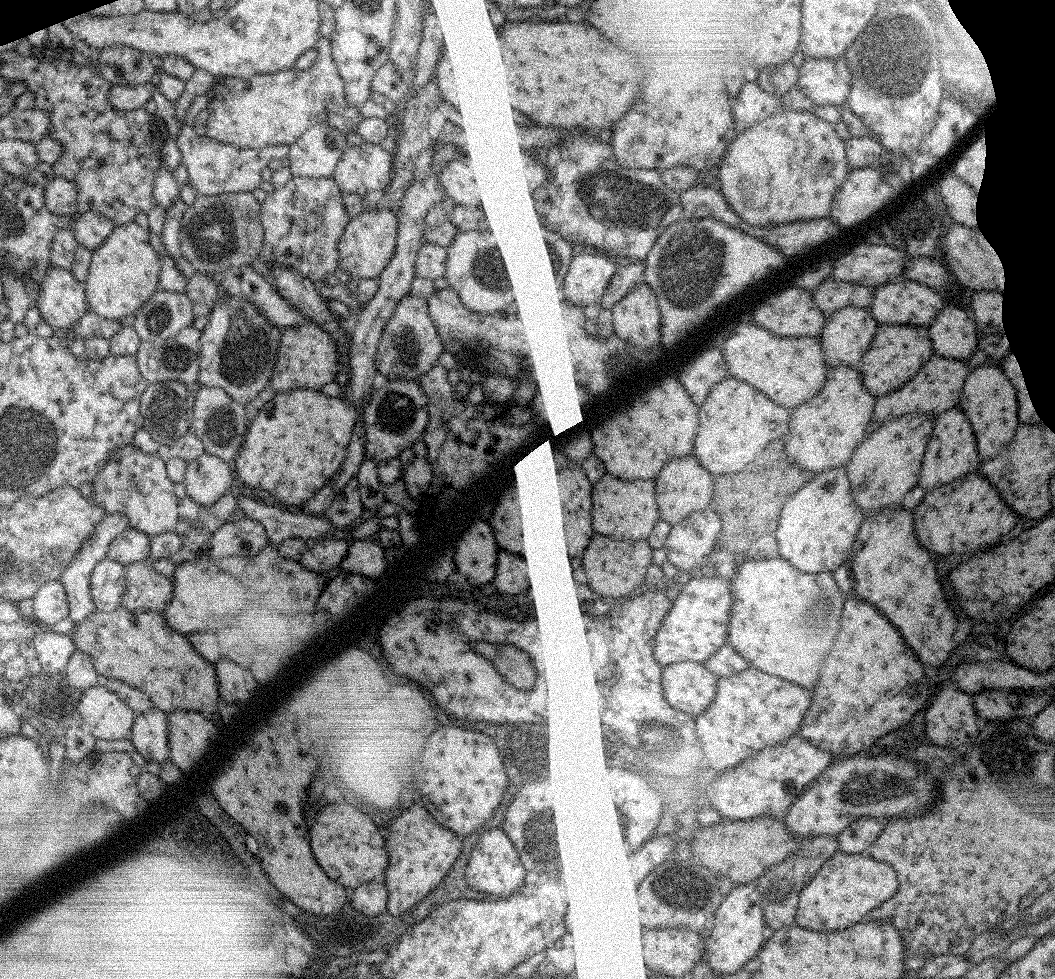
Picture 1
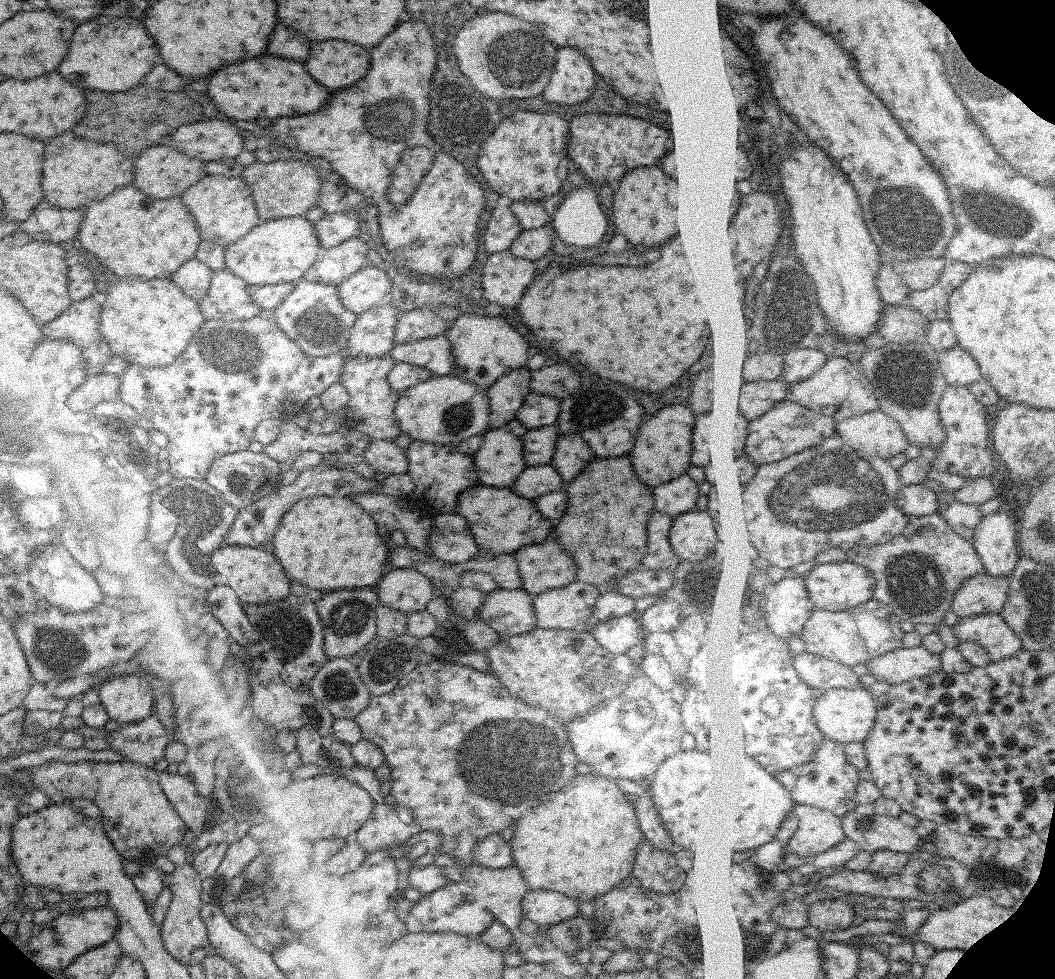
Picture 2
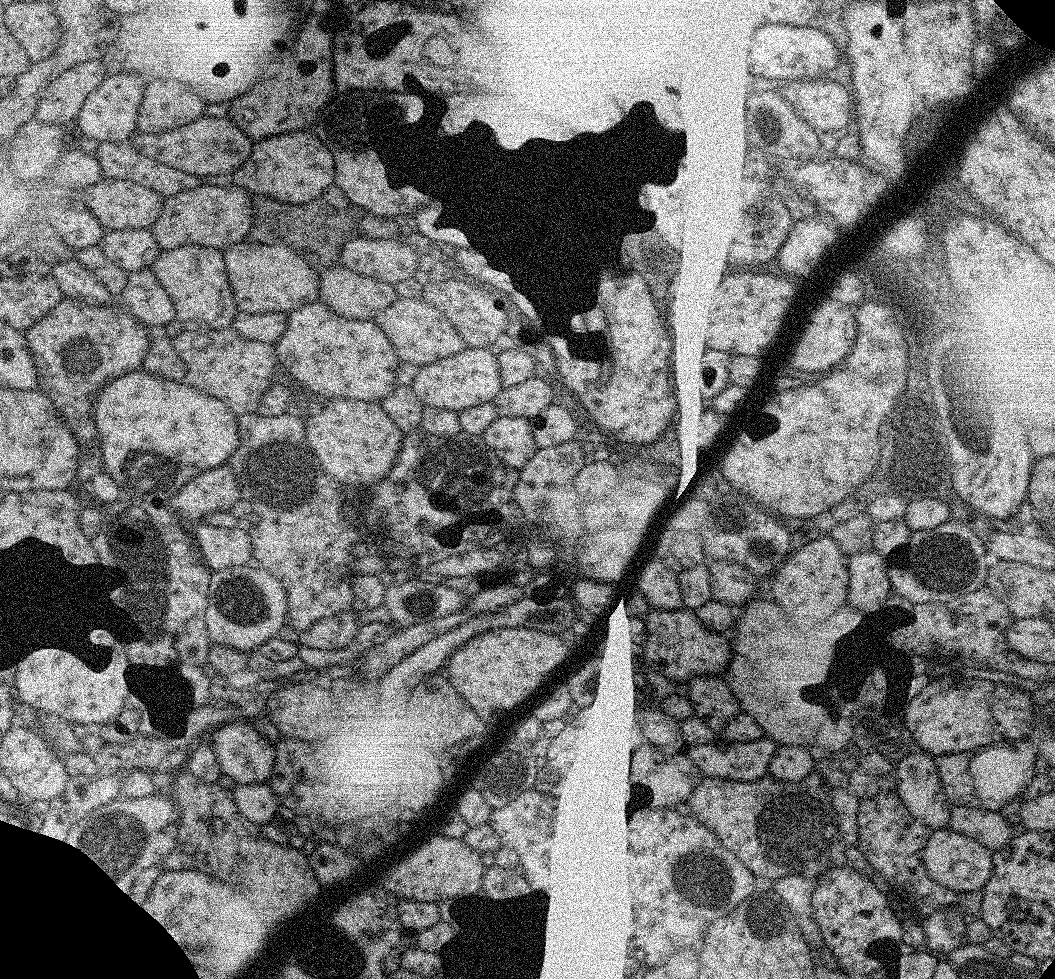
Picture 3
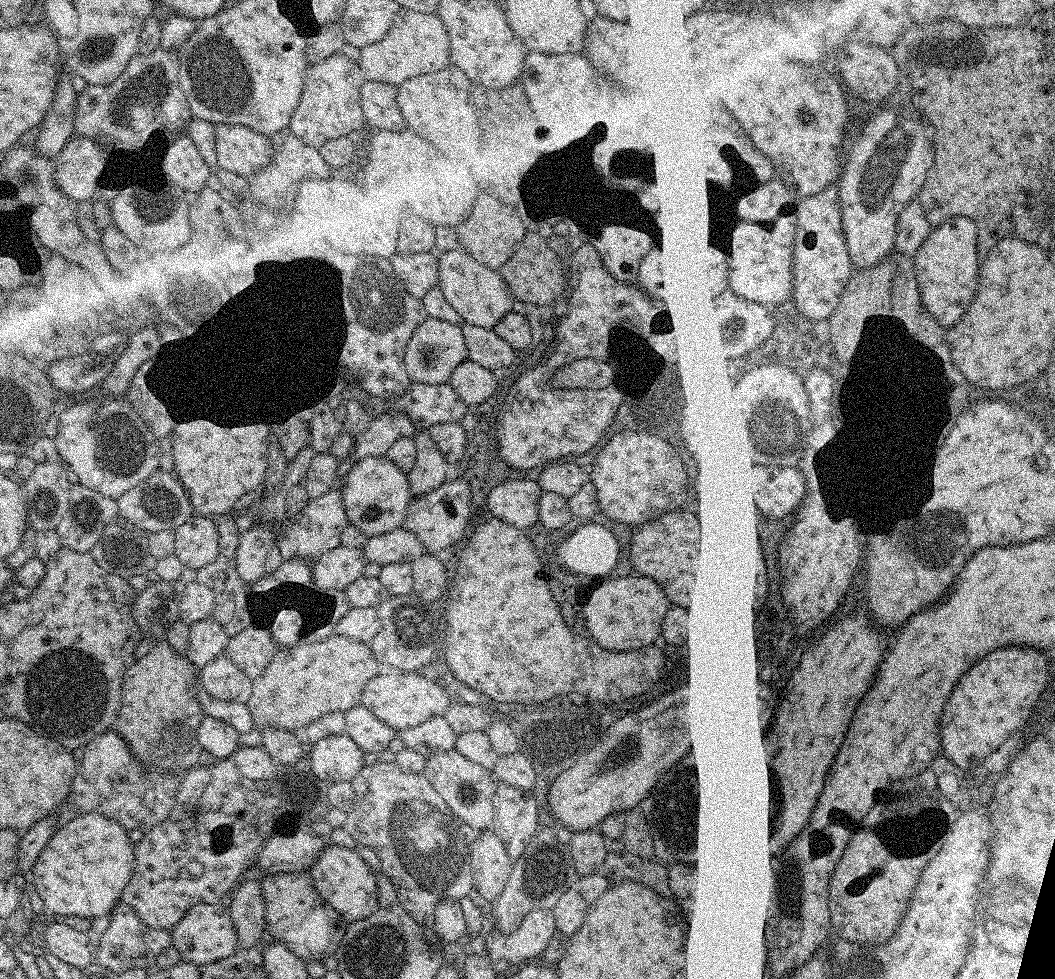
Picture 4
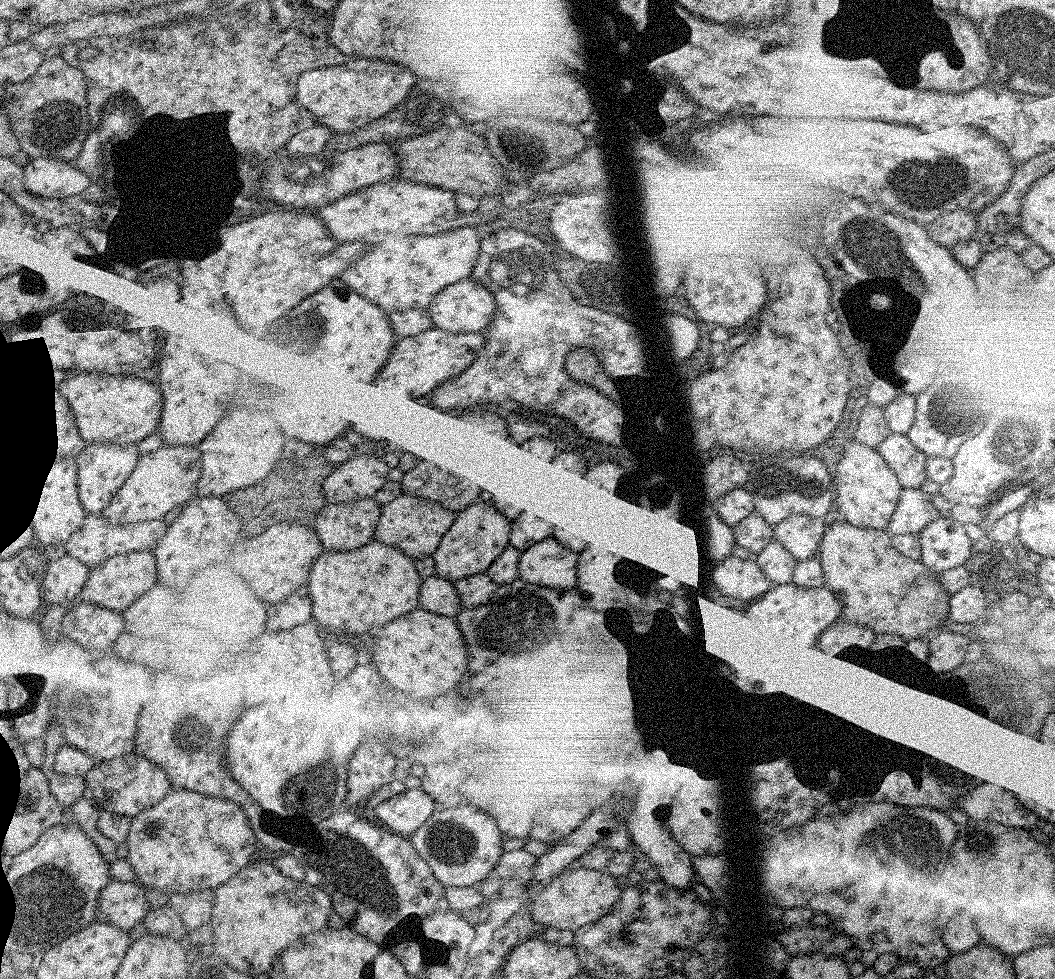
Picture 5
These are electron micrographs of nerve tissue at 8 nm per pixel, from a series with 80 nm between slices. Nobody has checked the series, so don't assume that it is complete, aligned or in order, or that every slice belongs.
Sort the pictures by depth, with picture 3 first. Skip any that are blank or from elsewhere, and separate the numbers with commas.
3, 5, 1, 4, 2

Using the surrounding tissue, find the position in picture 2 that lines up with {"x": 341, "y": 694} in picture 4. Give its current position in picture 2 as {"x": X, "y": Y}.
{"x": 635, "y": 507}

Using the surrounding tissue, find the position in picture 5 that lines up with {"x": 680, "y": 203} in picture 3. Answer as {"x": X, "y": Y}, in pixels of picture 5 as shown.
{"x": 601, "y": 228}

